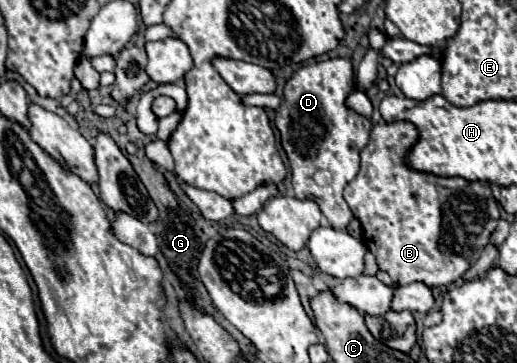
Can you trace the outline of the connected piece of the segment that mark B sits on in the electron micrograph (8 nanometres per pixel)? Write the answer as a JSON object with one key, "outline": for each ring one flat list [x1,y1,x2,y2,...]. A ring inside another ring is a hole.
{"outline":[[377,123,371,129,371,139,369,139,367,147,361,149,361,169,359,169,357,177,351,183,347,183,343,197,345,197,347,205,351,207,353,215,361,221,363,241,365,241,367,249,375,255,379,269,385,271,385,273,389,273,389,277,393,279,393,285,409,285,409,283,419,281,419,283,425,283,427,287,433,289,433,287,449,285,449,283,461,279,477,263,477,259,481,257,481,251,489,243,491,231,497,227,497,221,499,221,499,205,497,205,497,201,491,195,489,183,481,183,481,181,479,183,469,183,469,181,465,181,461,177,437,177,437,175,431,175,431,173,419,173,419,171,409,169,405,165,405,151,415,143,415,139,417,139,417,131,415,131,415,127,411,123]]}

